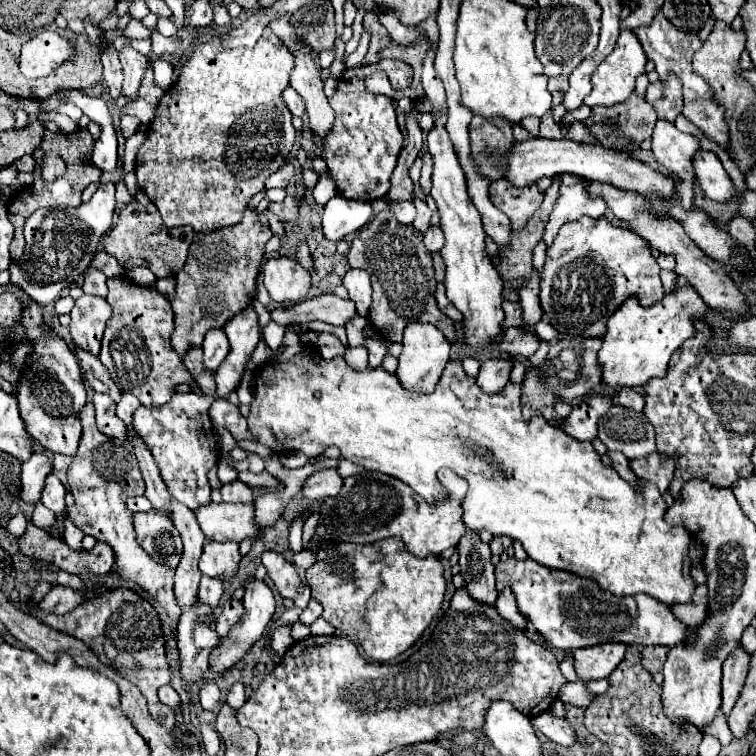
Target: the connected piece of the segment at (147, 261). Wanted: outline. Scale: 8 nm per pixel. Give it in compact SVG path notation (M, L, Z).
M134 200L120 212L116 226L104 236L104 250L110 256L114 256L124 268L144 266L150 272L154 272L158 278L162 278L162 276L174 276L182 270L192 238L194 238L194 230L190 226L170 230L164 226L160 212L156 210L154 204L142 206Z

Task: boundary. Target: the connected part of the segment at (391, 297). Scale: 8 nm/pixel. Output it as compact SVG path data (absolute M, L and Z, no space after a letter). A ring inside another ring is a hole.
M380 212L360 232L356 232L350 252L346 254L350 268L364 268L372 280L372 306L370 322L378 336L400 342L402 330L408 322L420 320L434 324L450 342L456 342L454 322L442 314L436 306L436 278L432 268L432 256L422 242L422 234L414 226L402 226L392 212Z

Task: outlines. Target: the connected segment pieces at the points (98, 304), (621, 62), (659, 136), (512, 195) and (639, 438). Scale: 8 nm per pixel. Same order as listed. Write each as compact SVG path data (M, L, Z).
M84 294L76 300L70 312L70 334L78 348L90 352L92 356L100 354L100 342L104 334L104 326L112 316L110 304L104 298Z
M622 28L620 36L616 40L616 48L596 68L596 74L592 74L592 92L590 92L590 96L584 98L584 104L592 108L592 106L612 106L616 102L624 102L630 96L630 92L634 90L636 78L644 72L646 60L648 58L642 50L638 38L632 34L632 30Z
M658 120L652 134L652 152L660 164L670 168L682 178L678 192L684 208L692 206L692 180L694 180L694 154L700 150L700 138L680 132L672 122Z
M500 178L492 182L490 198L494 206L510 218L512 230L522 230L528 224L528 218L540 208L544 192L536 184L514 188L510 182Z
M612 404L598 422L598 438L608 450L622 452L628 460L648 456L656 450L654 426L642 412Z

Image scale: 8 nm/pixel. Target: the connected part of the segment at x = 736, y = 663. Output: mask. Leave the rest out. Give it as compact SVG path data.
M740 644L722 664L722 712L728 716L748 674L752 654Z

